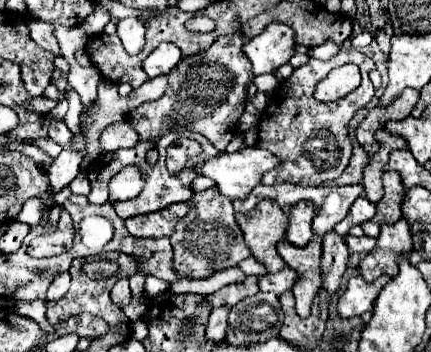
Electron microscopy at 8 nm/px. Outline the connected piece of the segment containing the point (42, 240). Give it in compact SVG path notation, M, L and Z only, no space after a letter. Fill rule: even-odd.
M61 212L57 228L53 232L37 236L29 244L27 252L35 258L47 258L47 256L57 256L57 254L67 252L71 244L73 244L73 222L67 212Z

